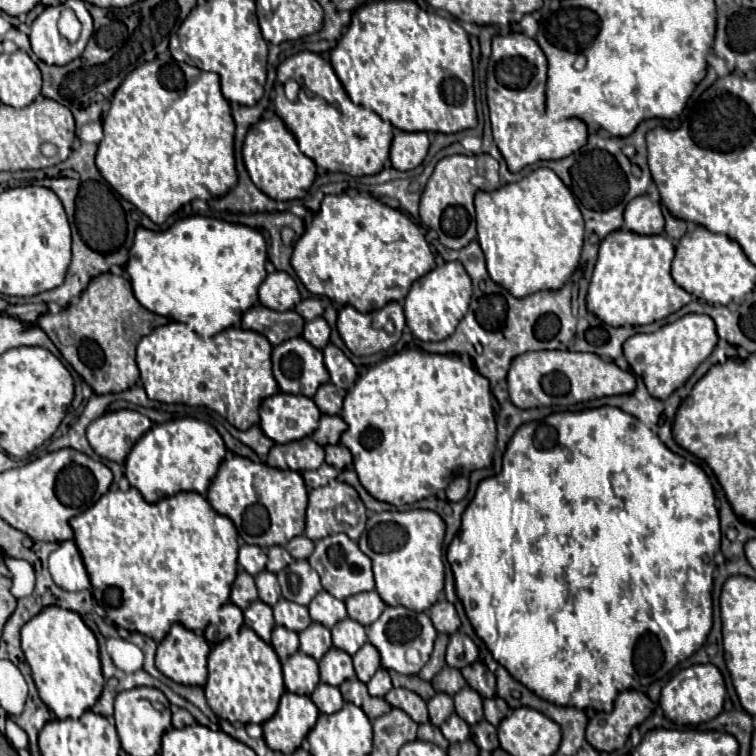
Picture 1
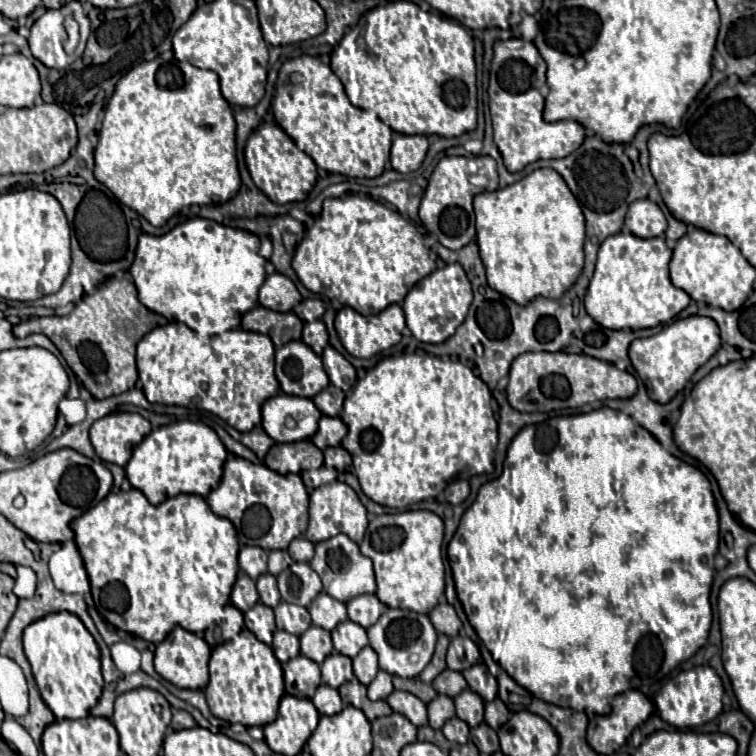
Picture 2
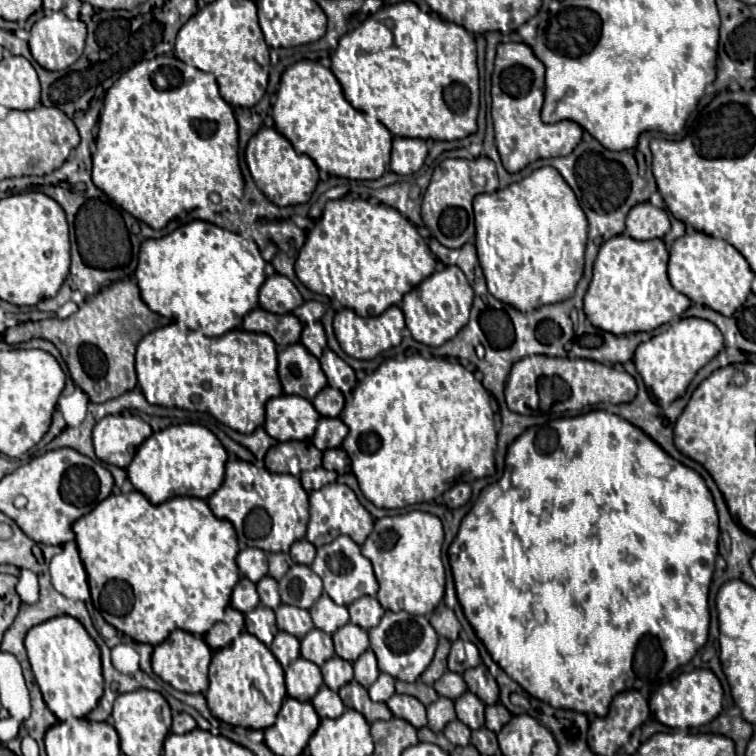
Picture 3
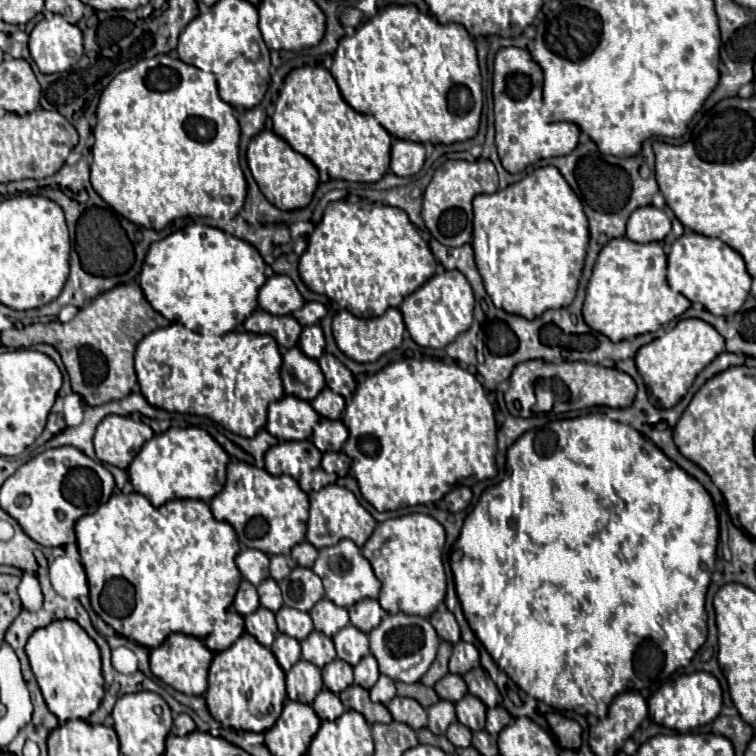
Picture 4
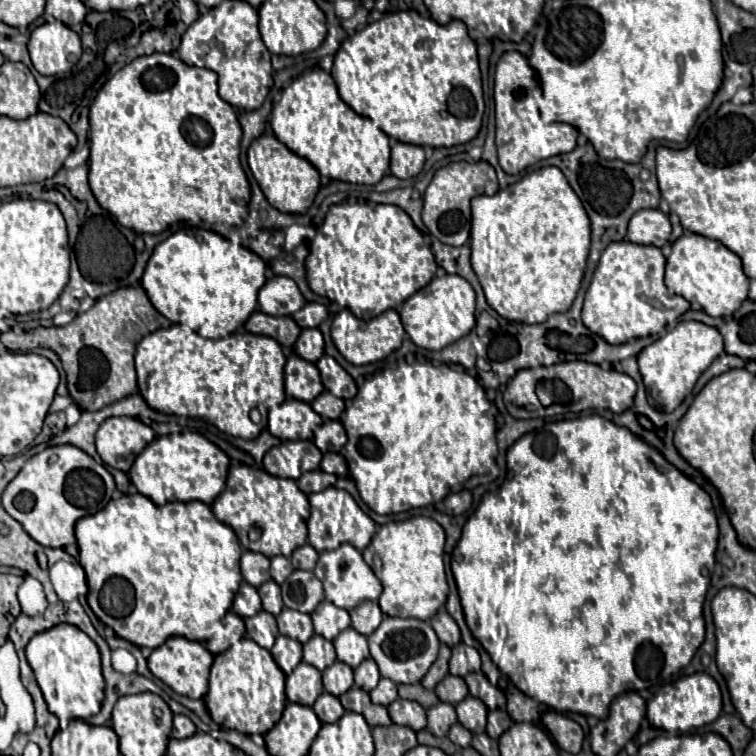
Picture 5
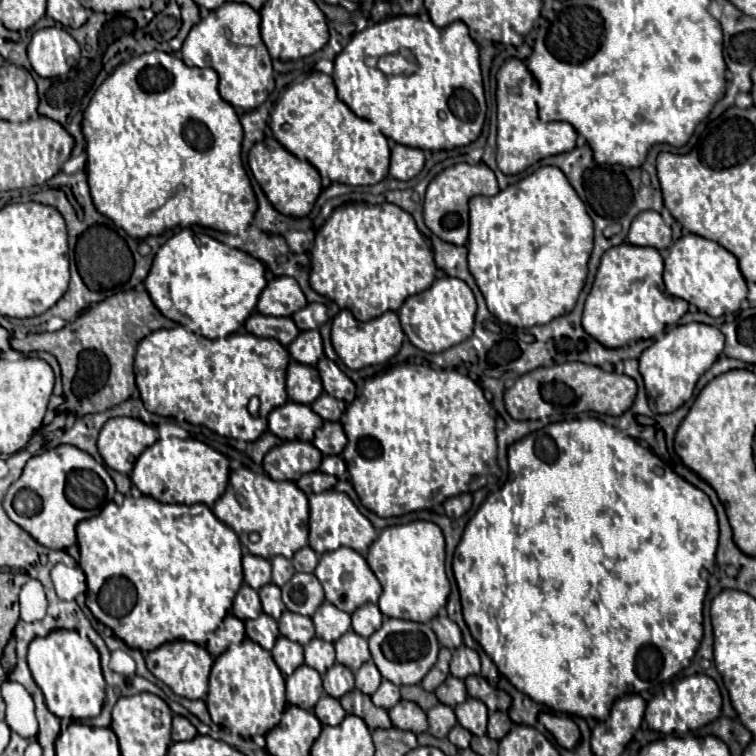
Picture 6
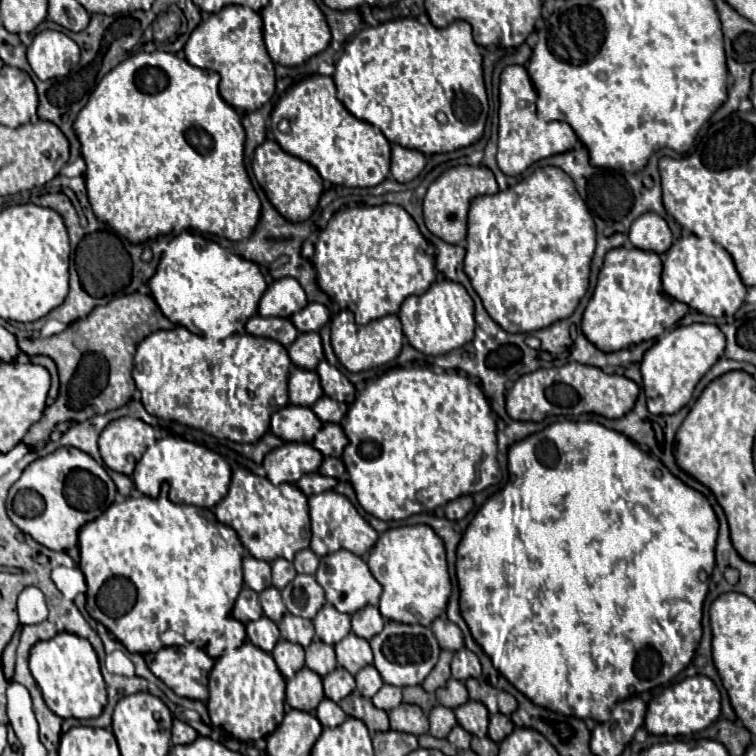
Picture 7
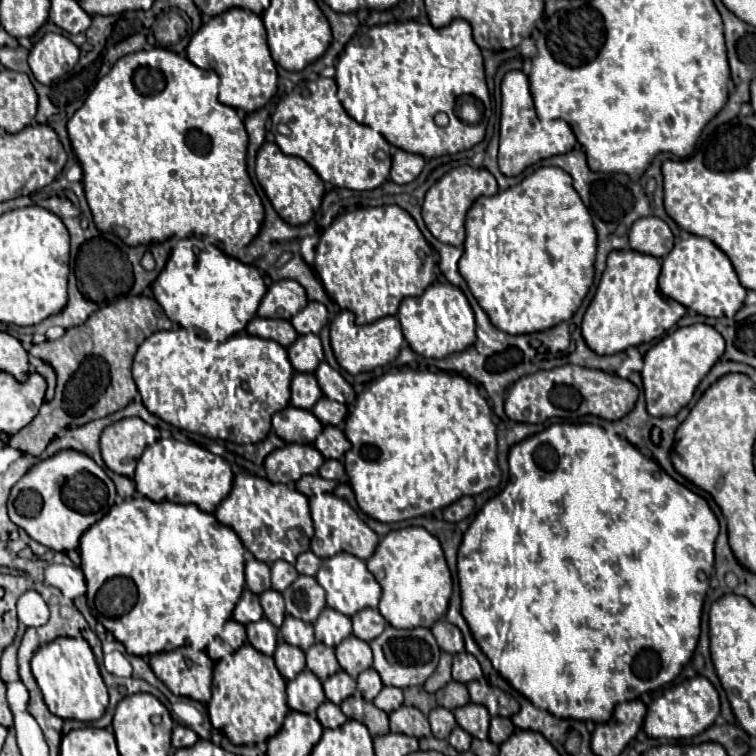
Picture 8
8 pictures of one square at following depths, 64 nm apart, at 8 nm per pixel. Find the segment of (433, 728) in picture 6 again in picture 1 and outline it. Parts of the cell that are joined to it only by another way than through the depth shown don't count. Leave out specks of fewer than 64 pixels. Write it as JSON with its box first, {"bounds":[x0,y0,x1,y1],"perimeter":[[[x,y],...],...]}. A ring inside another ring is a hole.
{"bounds":[428,692,454,726],"perimeter":[[[438,692],[432,700],[428,700],[428,712],[430,712],[430,722],[434,726],[440,726],[454,712],[452,696],[448,696],[444,692]]]}

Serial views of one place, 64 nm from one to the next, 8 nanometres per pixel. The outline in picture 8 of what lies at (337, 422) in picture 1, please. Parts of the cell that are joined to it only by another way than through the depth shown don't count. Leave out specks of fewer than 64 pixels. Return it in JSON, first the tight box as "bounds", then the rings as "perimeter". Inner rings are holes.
{"bounds":[314,426,350,460],"perimeter":[[[324,426],[322,434],[314,442],[314,448],[320,450],[324,458],[342,460],[344,452],[350,448],[350,442],[338,426]]]}

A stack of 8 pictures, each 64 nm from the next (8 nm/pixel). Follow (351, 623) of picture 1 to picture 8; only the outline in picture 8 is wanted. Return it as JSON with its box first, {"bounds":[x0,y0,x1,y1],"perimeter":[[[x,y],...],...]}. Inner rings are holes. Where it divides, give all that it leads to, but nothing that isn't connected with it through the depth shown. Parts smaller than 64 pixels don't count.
{"bounds":[334,636,372,678],"perimeter":[[[356,636],[344,638],[334,650],[336,650],[338,664],[340,664],[342,670],[346,670],[352,678],[356,678],[360,672],[364,672],[366,668],[372,666],[372,650],[370,650],[368,642],[360,640],[360,638],[356,638]]]}

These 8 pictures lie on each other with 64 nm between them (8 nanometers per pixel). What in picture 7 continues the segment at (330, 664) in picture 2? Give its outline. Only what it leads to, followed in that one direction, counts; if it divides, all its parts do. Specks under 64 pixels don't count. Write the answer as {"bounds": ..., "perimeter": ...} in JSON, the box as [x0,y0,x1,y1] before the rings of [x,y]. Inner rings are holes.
{"bounds":[322,666,354,702],"perimeter":[[[336,666],[322,680],[324,680],[324,694],[326,694],[326,698],[330,698],[334,702],[340,702],[344,696],[348,696],[354,690],[354,676],[346,668],[342,668],[342,666]]]}

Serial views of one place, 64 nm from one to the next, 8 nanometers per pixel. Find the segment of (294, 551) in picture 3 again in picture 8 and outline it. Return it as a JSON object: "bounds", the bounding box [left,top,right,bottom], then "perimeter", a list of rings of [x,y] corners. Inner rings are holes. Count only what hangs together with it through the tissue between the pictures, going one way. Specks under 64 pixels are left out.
{"bounds":[296,552,320,576],"perimeter":[[[302,552],[298,558],[296,558],[296,570],[298,574],[308,574],[308,576],[316,576],[320,568],[320,558],[314,554],[314,552]]]}

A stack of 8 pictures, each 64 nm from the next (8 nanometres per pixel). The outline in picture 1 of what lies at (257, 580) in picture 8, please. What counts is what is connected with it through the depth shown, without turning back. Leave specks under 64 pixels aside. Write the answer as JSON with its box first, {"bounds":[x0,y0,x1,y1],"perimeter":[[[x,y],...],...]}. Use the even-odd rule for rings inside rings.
{"bounds":[238,544,266,576],"perimeter":[[[244,544],[240,546],[238,550],[238,564],[252,576],[256,576],[258,572],[264,570],[266,566],[266,550],[260,548],[260,546],[250,546],[250,544]]]}

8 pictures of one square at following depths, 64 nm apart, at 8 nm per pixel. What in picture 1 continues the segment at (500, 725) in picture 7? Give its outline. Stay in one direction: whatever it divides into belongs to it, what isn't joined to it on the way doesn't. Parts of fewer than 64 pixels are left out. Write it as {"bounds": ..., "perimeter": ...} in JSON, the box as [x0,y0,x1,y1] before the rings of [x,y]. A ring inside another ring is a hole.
{"bounds":[484,696,510,726],"perimeter":[[[494,696],[492,700],[488,700],[488,698],[484,700],[484,718],[486,718],[490,724],[498,726],[500,720],[504,720],[508,714],[510,714],[510,708],[508,708],[508,704],[506,704],[502,698]]]}

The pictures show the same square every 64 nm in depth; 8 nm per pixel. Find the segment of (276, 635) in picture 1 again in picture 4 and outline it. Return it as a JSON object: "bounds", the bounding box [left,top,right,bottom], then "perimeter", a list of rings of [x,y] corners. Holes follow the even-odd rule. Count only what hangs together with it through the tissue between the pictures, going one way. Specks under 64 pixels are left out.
{"bounds":[270,634,300,670],"perimeter":[[[278,634],[270,650],[284,670],[290,670],[290,666],[294,666],[300,660],[300,642],[286,634]]]}

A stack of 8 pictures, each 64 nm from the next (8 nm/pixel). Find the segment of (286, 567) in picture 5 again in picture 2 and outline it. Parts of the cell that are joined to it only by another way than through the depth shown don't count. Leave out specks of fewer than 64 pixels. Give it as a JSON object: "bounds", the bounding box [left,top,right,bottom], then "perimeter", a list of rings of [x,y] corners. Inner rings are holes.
{"bounds":[268,550,290,576],"perimeter":[[[270,550],[270,554],[268,554],[268,572],[278,576],[288,564],[290,564],[290,560],[286,558],[284,550]]]}

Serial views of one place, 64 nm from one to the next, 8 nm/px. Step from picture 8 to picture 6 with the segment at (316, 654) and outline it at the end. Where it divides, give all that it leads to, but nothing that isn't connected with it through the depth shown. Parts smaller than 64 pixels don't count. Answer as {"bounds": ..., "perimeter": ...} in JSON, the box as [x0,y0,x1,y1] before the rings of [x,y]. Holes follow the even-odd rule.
{"bounds":[304,638,336,674],"perimeter":[[[312,638],[306,646],[304,646],[304,658],[306,664],[316,668],[320,674],[324,674],[334,662],[336,662],[336,654],[334,654],[334,646],[322,638]]]}

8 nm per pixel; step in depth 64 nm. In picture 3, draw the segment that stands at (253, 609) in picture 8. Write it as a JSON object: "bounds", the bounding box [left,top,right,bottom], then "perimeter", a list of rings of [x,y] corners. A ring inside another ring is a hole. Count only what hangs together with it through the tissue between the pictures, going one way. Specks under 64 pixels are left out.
{"bounds":[232,576,258,612],"perimeter":[[[246,576],[240,578],[240,582],[236,584],[234,592],[232,592],[232,606],[240,612],[250,612],[252,608],[258,606],[258,592],[256,592],[256,584],[250,582]]]}

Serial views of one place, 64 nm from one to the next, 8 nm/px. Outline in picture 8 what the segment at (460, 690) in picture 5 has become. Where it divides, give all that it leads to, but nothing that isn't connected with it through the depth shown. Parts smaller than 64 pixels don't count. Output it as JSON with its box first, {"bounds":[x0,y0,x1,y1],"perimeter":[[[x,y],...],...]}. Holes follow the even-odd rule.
{"bounds":[436,680,470,710],"perimeter":[[[456,680],[448,682],[444,688],[440,688],[436,692],[436,698],[438,698],[438,706],[444,706],[448,710],[454,710],[458,706],[464,706],[470,702],[470,696],[468,696],[468,690],[466,690],[466,684],[460,684]]]}

